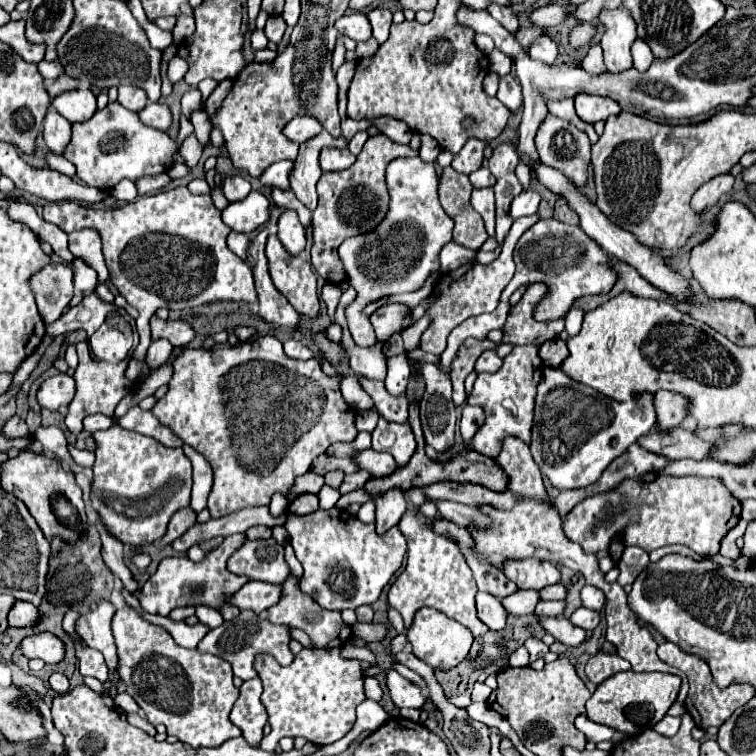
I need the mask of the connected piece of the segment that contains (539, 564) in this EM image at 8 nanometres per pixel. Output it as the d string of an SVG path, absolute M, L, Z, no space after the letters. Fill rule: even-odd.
M507 559L503 563L503 573L519 585L519 589L543 589L555 585L561 579L557 565L541 559Z

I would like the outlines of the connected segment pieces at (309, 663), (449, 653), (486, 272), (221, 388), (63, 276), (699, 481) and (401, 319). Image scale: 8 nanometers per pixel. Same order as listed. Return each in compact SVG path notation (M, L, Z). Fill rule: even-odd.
M303 649L289 667L275 663L275 657L261 653L255 671L263 681L261 703L267 709L271 733L263 737L261 749L273 751L281 737L305 737L315 745L327 745L345 737L355 723L355 707L363 703L363 669L357 659L343 659L339 649Z
M425 607L425 609L421 609L421 611L415 613L413 623L411 623L411 627L407 629L405 637L407 637L407 641L411 643L413 653L415 653L421 661L425 661L425 663L431 665L431 667L439 667L439 669L443 669L443 671L449 671L449 669L453 669L457 663L461 663L461 661L467 657L469 647L471 647L471 643L473 643L473 635L471 635L471 631L469 631L467 627L463 627L461 623L457 623L457 621L441 615L441 611L435 611L435 609L431 609L431 607Z
M531 215L531 217L519 217L513 221L513 227L503 243L503 249L501 249L501 255L489 263L489 265L481 265L477 261L473 263L467 263L463 265L461 269L453 271L453 273L443 273L441 279L437 281L437 289L441 291L439 299L431 305L429 309L429 315L433 317L433 323L431 327L423 333L423 339L421 339L421 349L427 351L427 353L433 353L433 355L441 355L445 351L445 345L447 345L447 335L459 325L463 323L467 317L471 315L483 315L483 313L491 313L495 311L495 307L499 305L499 297L503 293L503 289L507 287L507 283L511 281L513 273L515 273L515 263L513 263L513 249L515 249L515 243L519 241L519 237L539 221L541 217L539 215Z
M265 335L255 341L245 341L243 345L215 351L183 349L183 355L179 355L173 365L169 391L157 401L153 413L211 463L215 483L209 493L207 509L213 519L219 519L243 507L269 505L275 491L287 495L293 479L307 473L313 459L323 455L331 443L355 439L355 415L343 399L339 385L341 377L325 375L315 359L289 359L283 353L281 341Z
M47 265L31 277L31 289L35 291L35 301L45 323L59 319L63 309L67 309L73 299L73 271L69 265Z
M663 475L653 483L627 479L615 491L585 499L565 517L563 529L567 537L581 543L587 553L609 549L613 535L621 531L625 545L637 545L645 551L681 543L699 555L709 555L719 551L721 539L737 525L739 515L741 501L731 495L721 479Z
M387 303L371 315L371 323L375 327L377 339L385 343L393 333L401 333L403 329L411 327L415 319L411 319L409 307L405 303Z

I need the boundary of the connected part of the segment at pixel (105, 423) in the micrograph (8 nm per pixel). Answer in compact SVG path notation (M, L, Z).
M89 415L83 423L85 423L85 431L95 433L99 429L109 429L113 425L113 419L109 419L105 415Z

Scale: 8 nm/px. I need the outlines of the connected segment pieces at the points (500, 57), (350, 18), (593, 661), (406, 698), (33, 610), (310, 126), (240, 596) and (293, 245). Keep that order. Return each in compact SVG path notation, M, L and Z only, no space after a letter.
M497 49L489 55L489 63L491 63L491 71L495 71L495 73L499 73L499 75L507 75L507 73L511 73L511 65L513 65L513 61L507 59L507 55L499 53Z
M353 11L353 13L343 15L335 23L335 29L341 35L351 37L353 41L367 41L371 37L371 23L369 23L367 15L365 13L359 13L359 11Z
M599 651L597 655L593 655L589 661L587 661L587 667L585 667L585 673L587 677L599 685L603 683L607 677L611 677L613 673L619 673L619 671L627 671L631 669L631 663L621 659L619 655L615 653L603 653Z
M393 667L387 669L387 687L389 687L395 707L399 707L399 709L403 709L403 707L421 709L427 703L427 697L421 693L421 689L417 685L413 685L409 679L401 677Z
M19 601L9 615L9 625L11 627L35 627L39 623L39 611L35 605L27 601Z
M295 117L291 119L285 129L283 129L283 135L295 143L305 143L309 141L311 137L319 135L321 133L321 123L317 119L311 119L311 117Z
M249 581L231 599L227 599L227 603L237 605L241 611L253 609L255 613L261 613L261 611L269 609L271 605L279 603L279 597L281 597L281 585Z
M287 209L281 217L279 217L279 239L285 245L285 249L291 255L299 255L305 249L305 227L301 225L297 213L293 209Z

